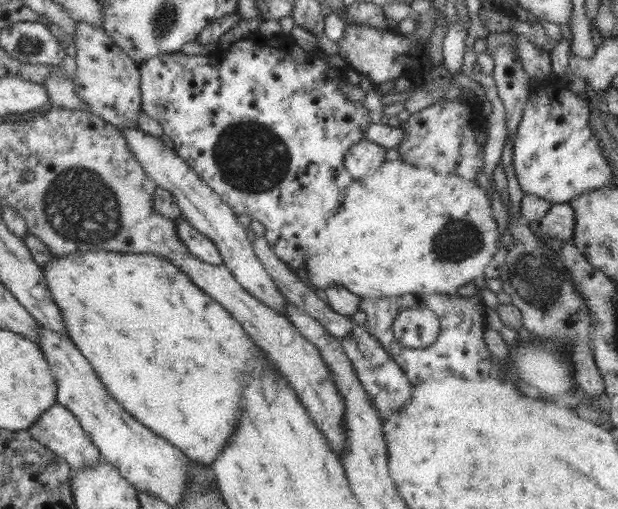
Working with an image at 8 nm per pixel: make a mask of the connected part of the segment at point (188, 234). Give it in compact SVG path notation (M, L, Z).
M182 217L176 219L175 222L178 237L194 257L210 265L223 264L223 259L218 248L208 239L208 236L196 231L196 229Z

